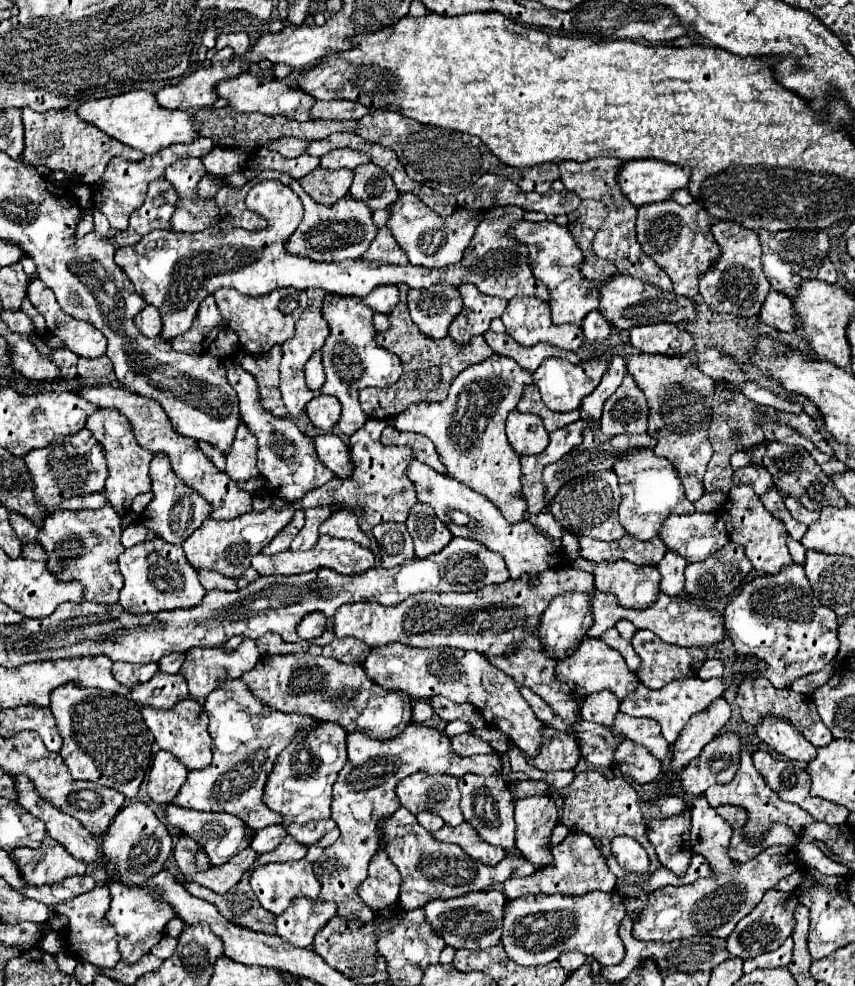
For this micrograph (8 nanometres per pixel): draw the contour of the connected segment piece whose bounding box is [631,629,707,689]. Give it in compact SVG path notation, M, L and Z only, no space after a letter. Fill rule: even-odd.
M639 629L633 639L631 645L635 649L635 653L641 657L641 665L635 671L635 675L639 677L639 681L651 689L661 689L665 687L669 681L675 679L683 679L683 677L695 677L699 667L703 665L703 661L707 659L707 655L701 649L687 649L687 647L675 647L669 643L663 643L659 637L655 637L651 631L647 629Z

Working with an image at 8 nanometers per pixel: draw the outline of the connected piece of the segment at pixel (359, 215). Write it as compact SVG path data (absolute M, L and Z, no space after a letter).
M263 171L259 175L259 179L279 179L281 183L289 185L305 207L305 217L303 217L301 225L297 227L297 231L285 245L285 249L293 255L309 257L313 261L329 261L329 263L359 259L367 251L367 247L371 245L371 241L375 239L375 235L379 231L377 225L373 223L373 211L369 207L365 207L363 203L359 203L357 199L351 199L349 195L345 199L341 199L339 203L335 203L333 207L325 207L319 203L313 203L311 197L301 189L299 181L291 179L283 171Z

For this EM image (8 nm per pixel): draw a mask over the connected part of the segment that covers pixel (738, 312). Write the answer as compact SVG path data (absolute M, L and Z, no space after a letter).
M727 219L717 221L711 227L711 231L723 255L705 275L701 275L701 281L699 281L701 299L715 313L729 313L743 319L757 317L763 307L763 299L767 299L767 293L771 291L771 285L761 269L761 243L759 243L757 231L749 231L741 227L739 223L729 223Z

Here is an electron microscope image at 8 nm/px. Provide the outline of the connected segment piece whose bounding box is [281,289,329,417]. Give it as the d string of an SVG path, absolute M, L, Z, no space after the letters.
M307 289L305 291L307 297L309 297L309 305L305 307L299 323L297 323L297 329L295 329L295 335L283 343L283 359L281 359L281 393L283 393L283 401L289 409L289 417L297 417L305 405L313 399L313 391L307 389L305 385L305 363L311 359L311 355L315 351L319 351L329 335L329 325L327 321L323 319L321 315L321 305L323 305L323 291L321 289Z

